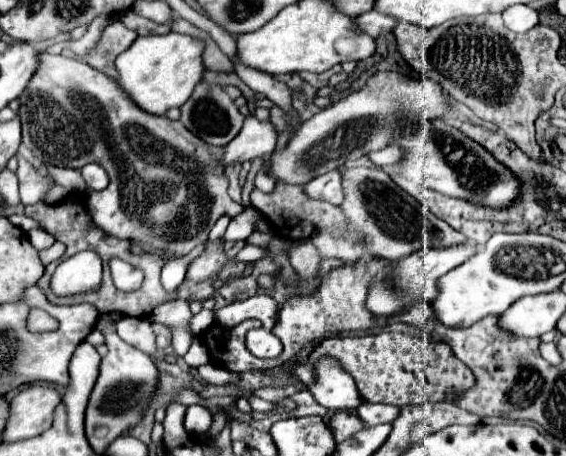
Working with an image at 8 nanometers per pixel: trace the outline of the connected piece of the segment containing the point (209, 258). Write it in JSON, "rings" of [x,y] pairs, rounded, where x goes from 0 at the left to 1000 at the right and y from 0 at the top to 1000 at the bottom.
{"rings":[[[389,476],[375,498],[360,550],[332,581],[329,612],[339,621],[357,621],[375,612],[403,572],[396,550],[396,511],[406,489],[406,476]]]}

